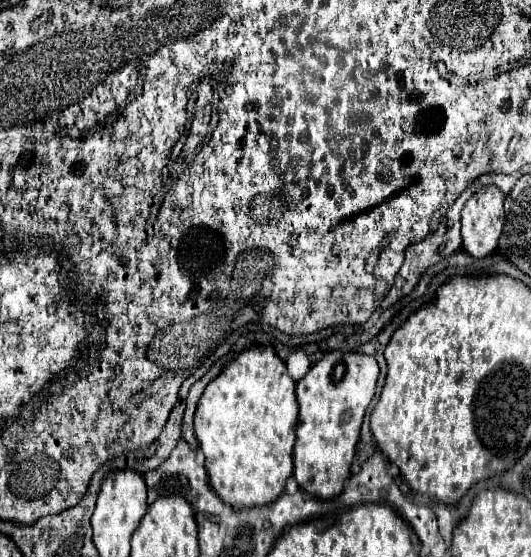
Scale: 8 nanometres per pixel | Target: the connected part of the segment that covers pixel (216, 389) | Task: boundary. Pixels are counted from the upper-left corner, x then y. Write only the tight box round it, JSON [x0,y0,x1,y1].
[195,345,299,509]

